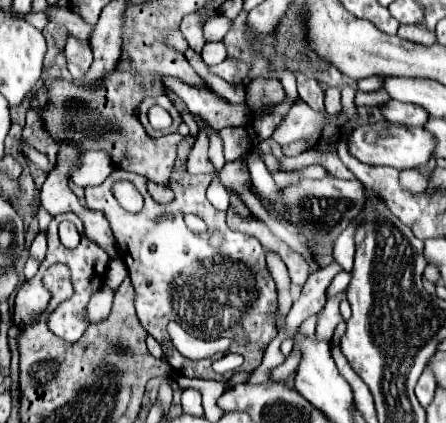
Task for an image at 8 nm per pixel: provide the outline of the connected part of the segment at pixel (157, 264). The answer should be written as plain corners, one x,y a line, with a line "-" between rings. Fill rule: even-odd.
186,137
180,143
176,171
172,173
172,191
176,193
176,207
170,209
168,205
158,205
146,189
148,179
124,169
114,169
110,177
96,187
86,187
86,205
88,209
102,211
110,221
110,227
118,243
118,253
120,257
124,257
124,263
130,271
130,279
136,291
134,305
136,305
138,319
144,325
144,329
164,345
166,349
164,359
176,371
188,377
226,381
226,375
218,375
212,371
212,359
190,361
182,357
172,345
166,325
170,321
176,321
190,335
206,337
206,339
218,337
220,327
222,327
222,337
234,337
236,331
244,331
250,337
250,343
246,347
232,343
230,351
244,357
240,371
254,371
262,363
266,345
278,333
270,317
270,313
276,309
276,285
266,267
266,251
260,245
260,241
256,237
238,235
236,231
228,229
226,213
214,209
206,199
206,189
212,181
212,175
188,175
186,171
182,171
182,163
190,149
190,143
192,143
190,137
-
118,179
132,181
138,187
138,191
144,195
144,209
140,213
134,215
124,211
114,199
112,183
-
186,213
194,213
200,219
204,219
204,223
208,225
208,233
192,233
182,219
-
214,229
222,231
224,235
224,245
220,249
214,249
208,243
210,231

